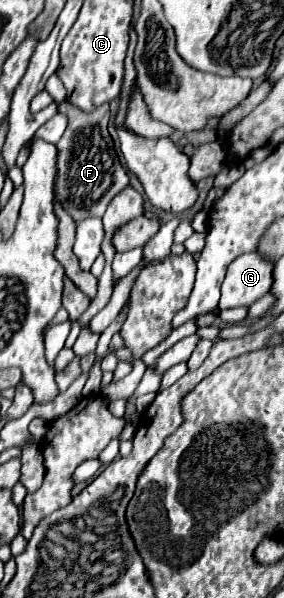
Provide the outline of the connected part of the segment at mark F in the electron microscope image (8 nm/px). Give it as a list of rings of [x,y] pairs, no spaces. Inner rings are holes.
[[[61,101],[57,103],[57,113],[63,113],[69,119],[65,133],[57,143],[59,203],[63,203],[63,207],[75,221],[91,215],[103,217],[103,211],[113,201],[113,197],[119,195],[129,185],[129,177],[119,163],[113,139],[107,131],[109,105],[101,105],[95,111],[87,113],[67,101]]]

